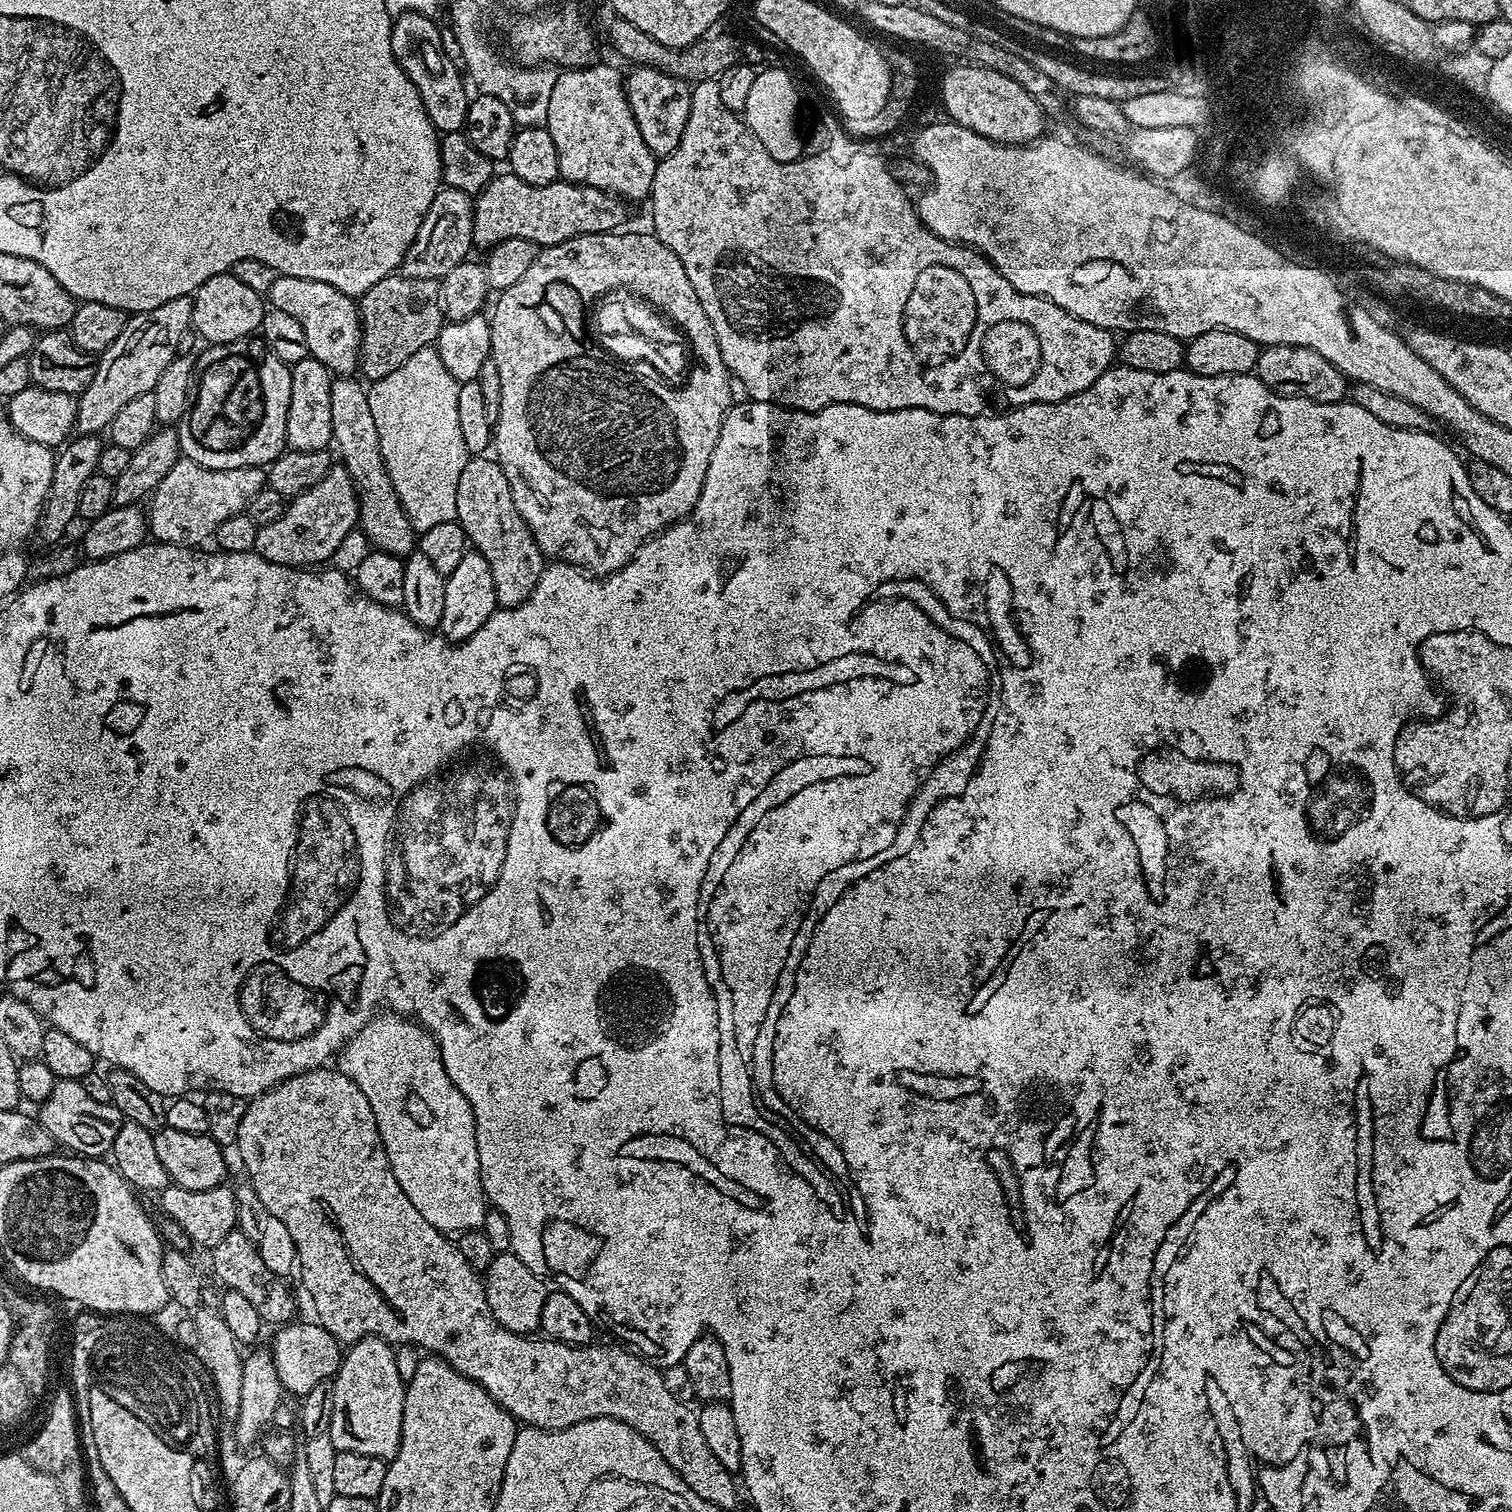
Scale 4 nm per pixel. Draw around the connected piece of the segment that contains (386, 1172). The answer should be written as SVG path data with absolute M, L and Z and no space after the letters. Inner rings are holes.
M332 1066L315 1068L289 1080L284 1080L282 1083L274 1085L268 1092L263 1092L260 1096L255 1097L248 1104L246 1114L242 1114L242 1126L238 1126L238 1138L234 1148L235 1151L240 1151L240 1160L244 1163L245 1170L248 1171L247 1183L252 1185L258 1198L262 1198L262 1206L266 1206L266 1210L270 1210L270 1214L274 1214L274 1218L278 1218L278 1222L282 1222L287 1239L290 1241L291 1247L296 1250L300 1280L304 1283L304 1288L308 1291L313 1306L316 1307L315 1319L335 1340L355 1342L362 1339L363 1336L381 1336L393 1346L411 1344L425 1353L438 1354L440 1359L454 1365L461 1374L469 1376L475 1384L482 1385L509 1414L516 1417L521 1425L530 1428L565 1428L574 1426L583 1420L602 1418L603 1416L621 1420L626 1426L638 1430L638 1434L645 1436L655 1446L658 1454L662 1454L665 1462L679 1474L682 1482L686 1482L686 1486L690 1486L690 1490L694 1490L694 1494L698 1498L707 1504L718 1506L722 1510L728 1510L735 1506L738 1484L737 1481L736 1484L732 1481L735 1480L733 1473L727 1472L722 1466L722 1462L718 1462L718 1458L714 1458L714 1454L710 1454L710 1446L706 1446L706 1438L702 1438L702 1426L698 1426L697 1413L691 1412L685 1401L670 1394L670 1390L665 1389L664 1382L660 1384L663 1378L661 1369L656 1365L648 1363L643 1356L635 1351L624 1346L617 1346L615 1343L612 1345L593 1342L576 1348L573 1344L563 1344L547 1338L532 1340L536 1338L519 1336L518 1333L506 1330L500 1325L498 1318L494 1318L494 1314L488 1308L484 1297L484 1281L481 1273L475 1272L471 1262L448 1241L451 1239L434 1226L430 1226L430 1222L426 1222L426 1218L422 1218L422 1214L418 1214L418 1210L414 1210L410 1198L406 1198L406 1194L402 1194L402 1186L398 1186L398 1178L394 1178L390 1158L386 1158L386 1146L382 1146L382 1138L378 1134L378 1122L374 1122L374 1110L370 1110L370 1102L366 1102L366 1094L362 1094L362 1090L358 1090L358 1086L345 1072Z

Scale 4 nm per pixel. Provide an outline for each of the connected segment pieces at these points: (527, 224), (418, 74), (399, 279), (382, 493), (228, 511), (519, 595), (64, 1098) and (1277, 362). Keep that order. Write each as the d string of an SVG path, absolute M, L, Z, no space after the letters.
M511 174L497 175L475 197L473 245L489 250L510 238L529 239L539 246L561 244L591 232L615 232L624 220L625 205L602 188L569 184L561 178L546 186L530 186Z
M401 12L392 21L390 46L394 50L394 58L402 66L402 70L410 78L410 82L414 82L414 86L426 106L426 114L430 118L430 122L435 126L437 133L445 134L459 132L463 129L468 113L470 88L457 61L455 59L452 61L444 53L444 40L440 37L438 24L435 19L424 17L420 13Z
M399 274L382 278L382 282L370 286L370 290L359 297L358 307L362 349L358 368L361 373L364 371L363 379L368 382L386 378L386 374L398 370L410 354L418 354L418 350L435 345L446 323L439 283L426 278Z
M341 376L333 379L330 386L330 416L332 418L332 439L335 447L340 447L342 466L350 474L352 485L356 487L360 503L361 531L365 532L369 543L379 551L405 557L416 546L416 531L409 522L401 500L393 488L390 474L380 453L378 426L374 426L374 414L370 414L368 388L359 379Z
M181 458L150 497L152 505L147 505L146 511L151 535L161 544L203 545L200 543L215 534L226 518L241 515L264 487L266 472L263 467L210 470L193 460Z
M478 454L469 457L458 478L456 495L456 523L462 526L469 545L490 566L494 578L496 603L502 608L516 608L538 586L538 578L546 567L546 557L540 551L534 534L526 526L510 490L509 479L497 461L490 456Z
M57 1080L50 1098L39 1105L38 1119L41 1126L56 1139L57 1145L64 1147L65 1144L68 1147L65 1149L71 1153L93 1158L111 1153L122 1123L120 1111L113 1104L94 1102L78 1080Z
M1269 344L1261 347L1254 375L1280 396L1304 396L1315 404L1338 404L1349 395L1350 381L1322 354L1306 346Z

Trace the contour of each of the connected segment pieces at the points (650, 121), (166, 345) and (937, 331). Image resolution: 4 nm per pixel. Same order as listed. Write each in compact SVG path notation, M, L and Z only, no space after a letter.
M636 66L631 71L626 76L626 91L634 122L638 122L638 134L642 134L642 142L650 146L655 156L668 156L676 149L678 142L682 142L686 122L690 118L692 88L689 81L679 80L657 68Z
M192 297L170 298L170 302L162 302L162 306L154 306L154 310L137 312L129 315L126 326L118 338L105 352L99 353L94 367L96 373L91 382L79 393L76 405L78 418L76 432L80 434L98 434L102 428L111 425L114 414L138 398L138 394L146 394L156 387L158 378L162 378L162 370L170 366L178 350L181 335L192 328Z
M928 266L920 270L914 295L910 296L910 302L904 311L906 322L906 336L910 336L914 348L922 356L948 356L956 352L970 330L972 316L974 316L974 304L972 304L972 290L970 280L952 266Z

